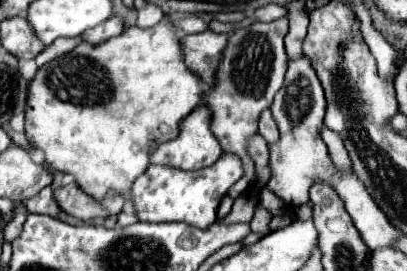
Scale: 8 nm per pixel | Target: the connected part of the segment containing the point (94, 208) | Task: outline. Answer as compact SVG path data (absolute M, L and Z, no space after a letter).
M76 183L58 187L54 191L54 199L66 215L72 215L72 217L82 219L82 221L88 221L94 217L118 215L122 209L122 203L124 203L122 197L106 197L106 201L98 203L90 195L86 195Z

